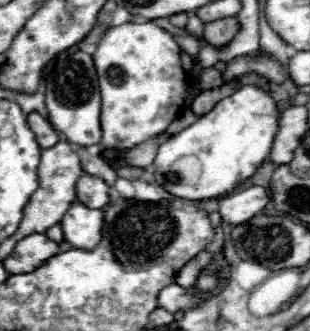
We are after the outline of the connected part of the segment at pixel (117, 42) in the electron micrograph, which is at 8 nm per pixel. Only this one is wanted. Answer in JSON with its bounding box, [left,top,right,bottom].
[94,22,188,150]

